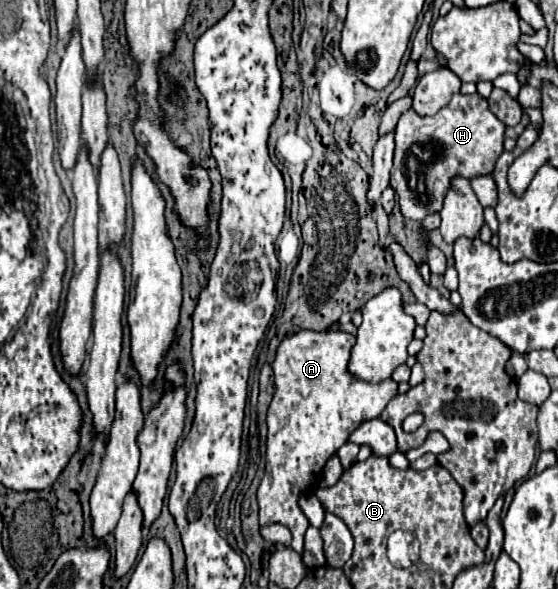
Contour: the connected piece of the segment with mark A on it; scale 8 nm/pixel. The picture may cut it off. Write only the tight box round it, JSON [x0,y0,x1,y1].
[257,331,397,553]

